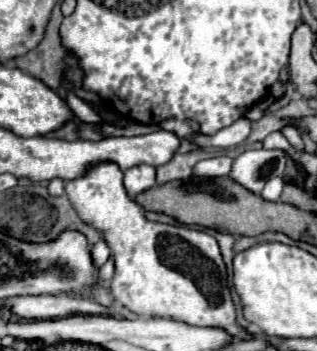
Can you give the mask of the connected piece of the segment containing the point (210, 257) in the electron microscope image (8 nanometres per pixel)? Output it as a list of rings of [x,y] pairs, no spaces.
[[[103,161],[85,175],[65,181],[71,207],[83,223],[97,229],[113,253],[113,297],[135,315],[169,317],[197,327],[227,327],[245,331],[235,323],[235,307],[227,287],[227,271],[215,237],[183,225],[149,221],[123,187],[123,171],[113,161]]]

